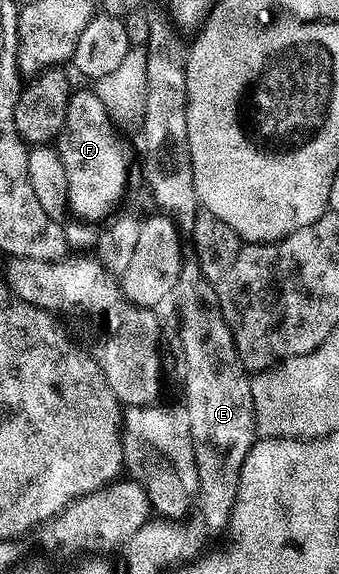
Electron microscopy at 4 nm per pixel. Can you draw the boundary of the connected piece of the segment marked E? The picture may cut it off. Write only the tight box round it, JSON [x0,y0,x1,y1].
[175,260,258,529]

